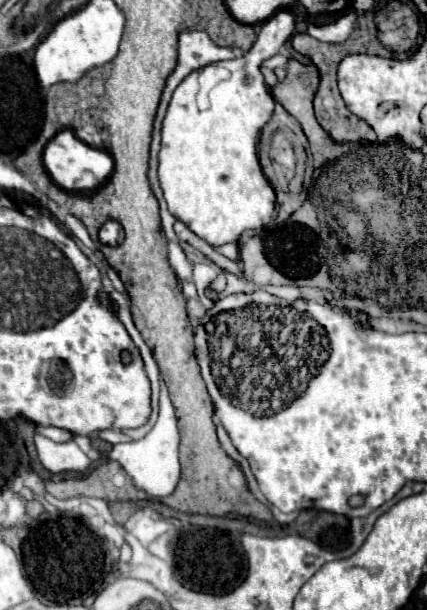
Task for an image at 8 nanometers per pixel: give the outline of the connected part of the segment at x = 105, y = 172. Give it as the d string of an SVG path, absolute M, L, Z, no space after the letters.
M62 129L60 133L56 133L50 143L44 149L44 167L48 169L52 181L60 188L73 192L92 192L96 187L100 187L108 175L112 173L114 161L110 157L108 151L98 149L98 147L90 147L84 141L80 141L74 131L70 129Z

